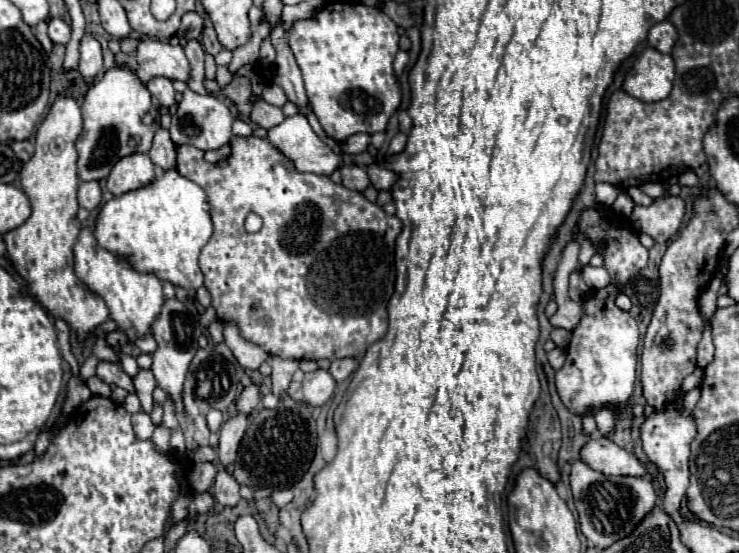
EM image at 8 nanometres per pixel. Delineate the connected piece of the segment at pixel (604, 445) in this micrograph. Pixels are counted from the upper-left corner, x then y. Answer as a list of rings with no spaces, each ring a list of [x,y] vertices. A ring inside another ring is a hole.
[[[596,436],[586,442],[582,448],[582,460],[588,462],[594,470],[612,476],[646,476],[648,470],[636,458],[636,454],[616,446],[610,438]]]

